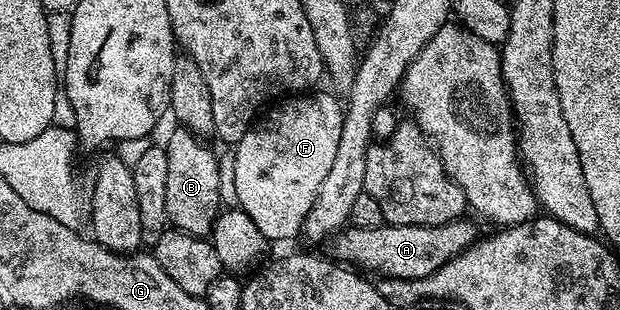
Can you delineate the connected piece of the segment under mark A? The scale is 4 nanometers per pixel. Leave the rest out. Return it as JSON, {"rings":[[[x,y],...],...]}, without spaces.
{"rings":[[[462,216],[438,226],[390,226],[384,224],[374,230],[354,227],[342,229],[332,241],[334,257],[342,263],[360,268],[362,271],[374,270],[377,276],[387,278],[422,278],[431,276],[447,260],[459,256],[467,247],[478,241],[479,233]]]}

